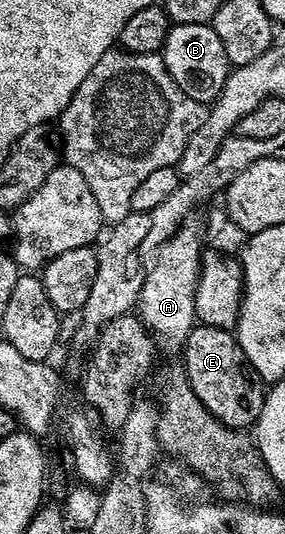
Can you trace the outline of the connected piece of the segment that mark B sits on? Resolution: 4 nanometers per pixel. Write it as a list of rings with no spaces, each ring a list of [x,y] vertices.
[[[177,23],[169,26],[162,54],[170,77],[178,89],[186,93],[186,97],[211,105],[220,96],[222,85],[226,85],[230,64],[226,49],[222,49],[222,41],[218,38],[218,33],[214,33],[211,23]]]

